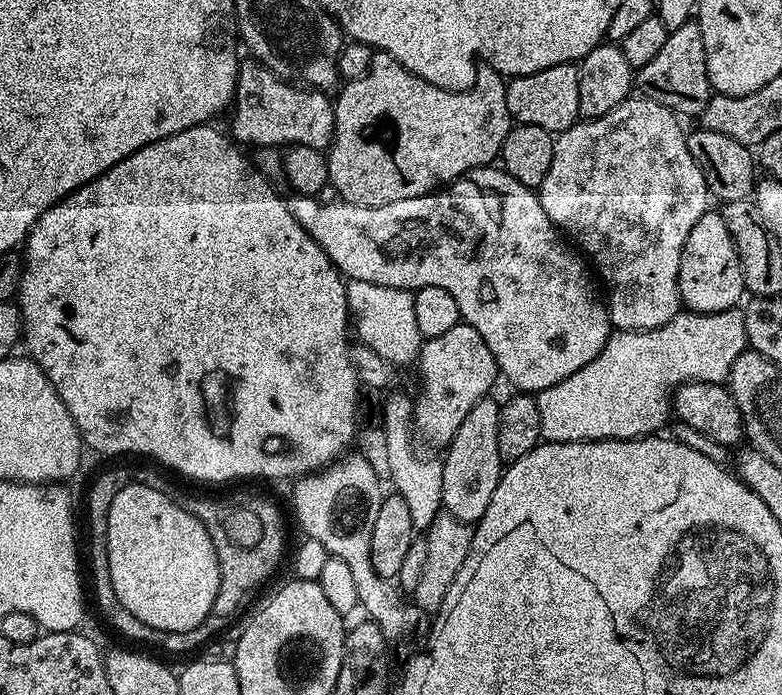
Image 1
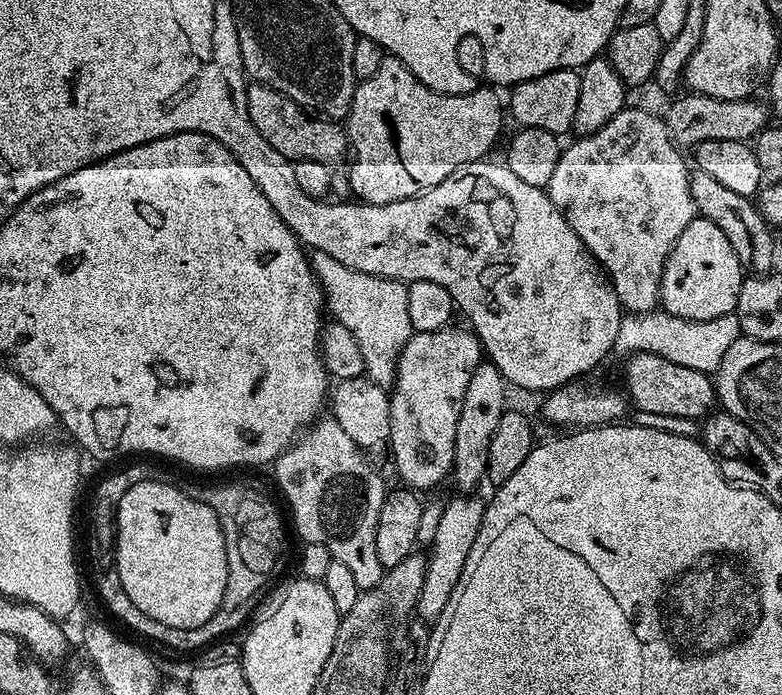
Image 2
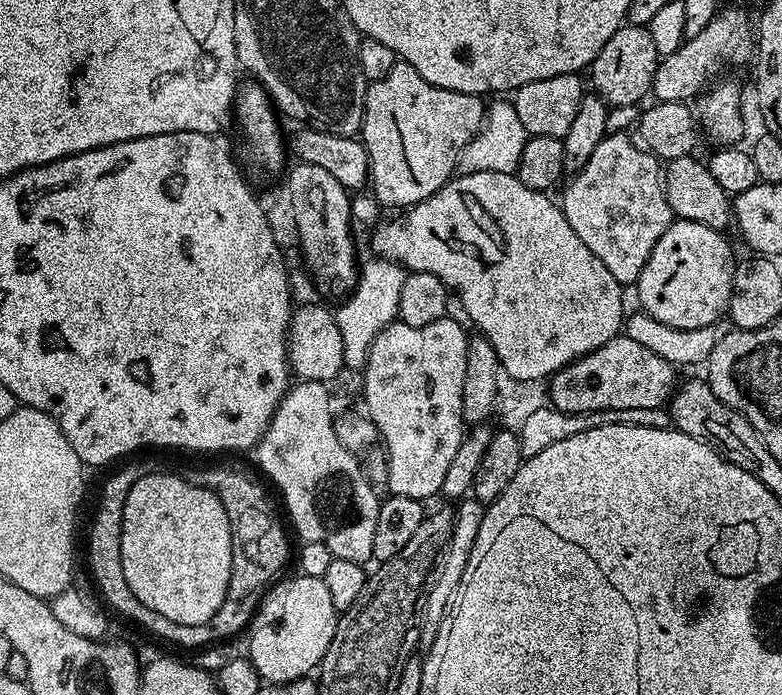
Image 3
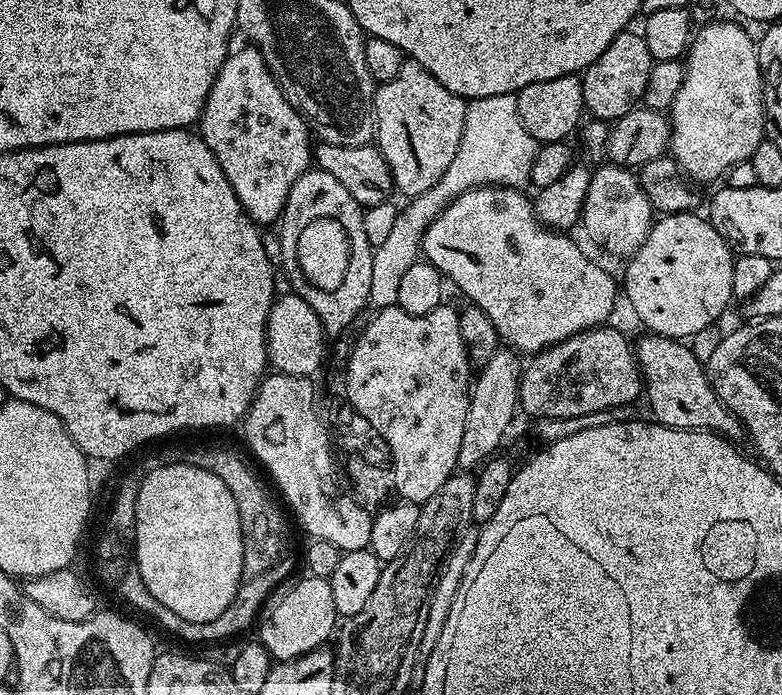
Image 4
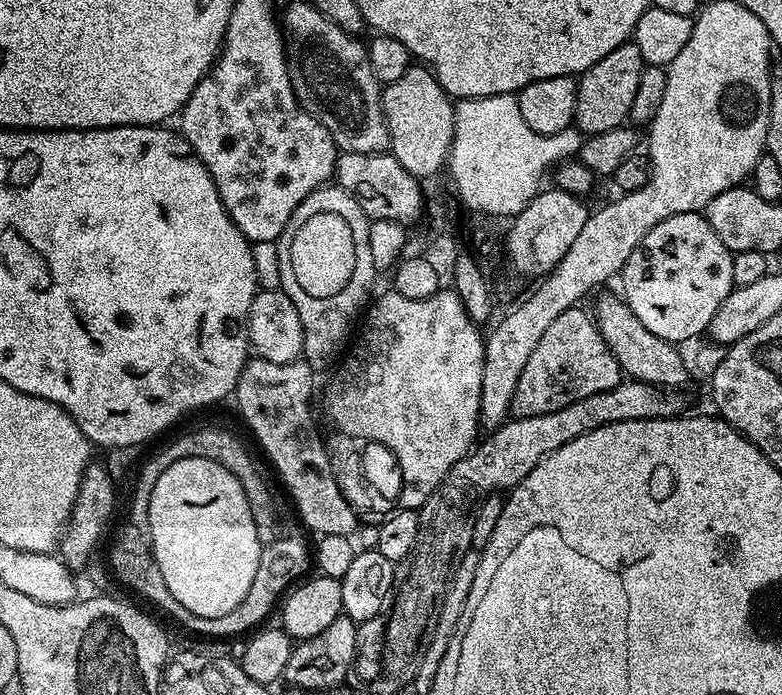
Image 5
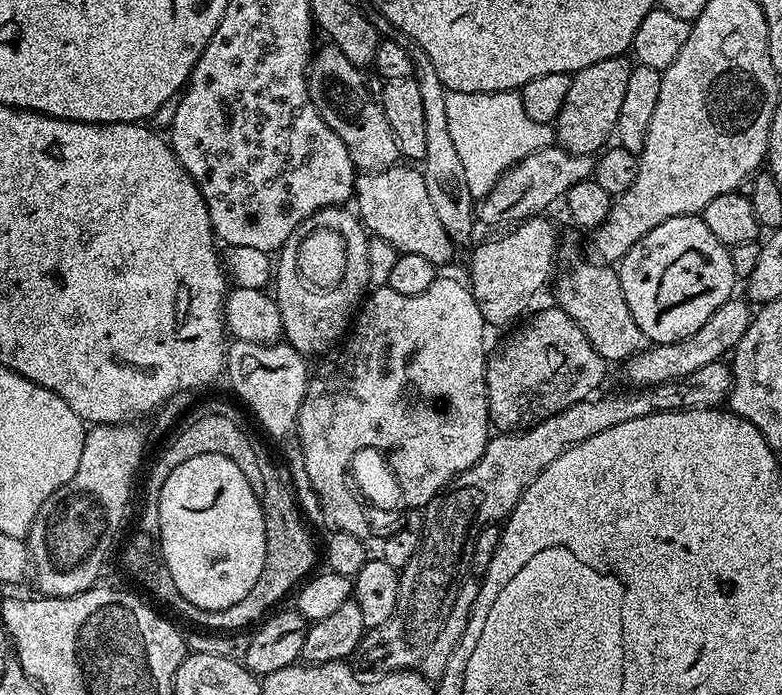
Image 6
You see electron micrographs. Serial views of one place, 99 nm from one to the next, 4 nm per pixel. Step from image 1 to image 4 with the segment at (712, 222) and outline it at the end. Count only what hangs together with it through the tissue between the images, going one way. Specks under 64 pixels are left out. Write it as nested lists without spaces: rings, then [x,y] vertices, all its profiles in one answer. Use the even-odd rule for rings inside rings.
[[[691,212],[664,214],[653,223],[642,246],[627,261],[628,269],[622,276],[622,292],[628,295],[636,316],[645,324],[649,333],[657,336],[671,336],[683,341],[684,336],[696,336],[704,332],[724,312],[728,303],[733,303],[731,288],[734,253],[728,243],[714,230],[711,220]]]

